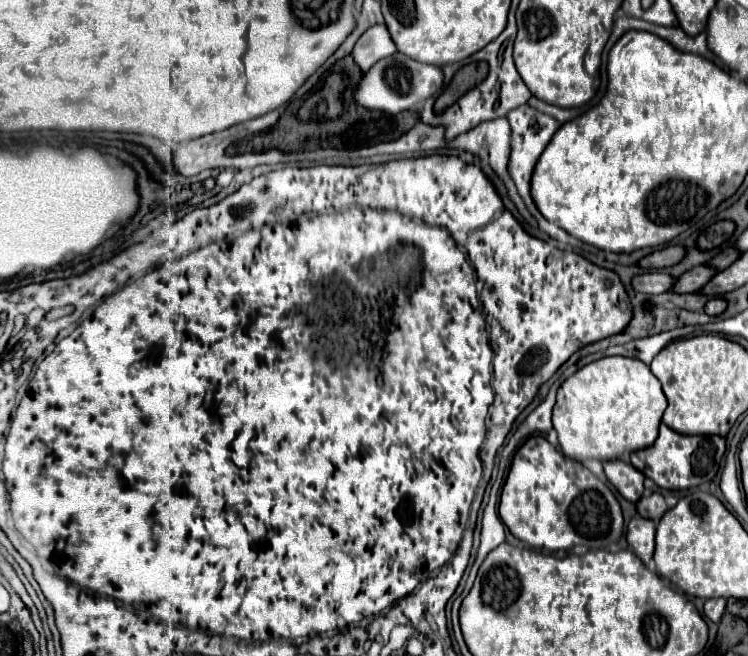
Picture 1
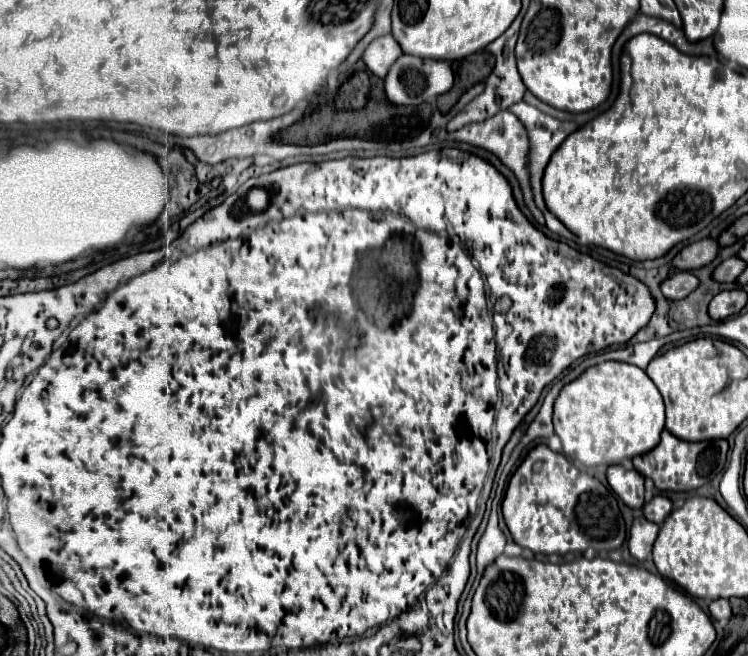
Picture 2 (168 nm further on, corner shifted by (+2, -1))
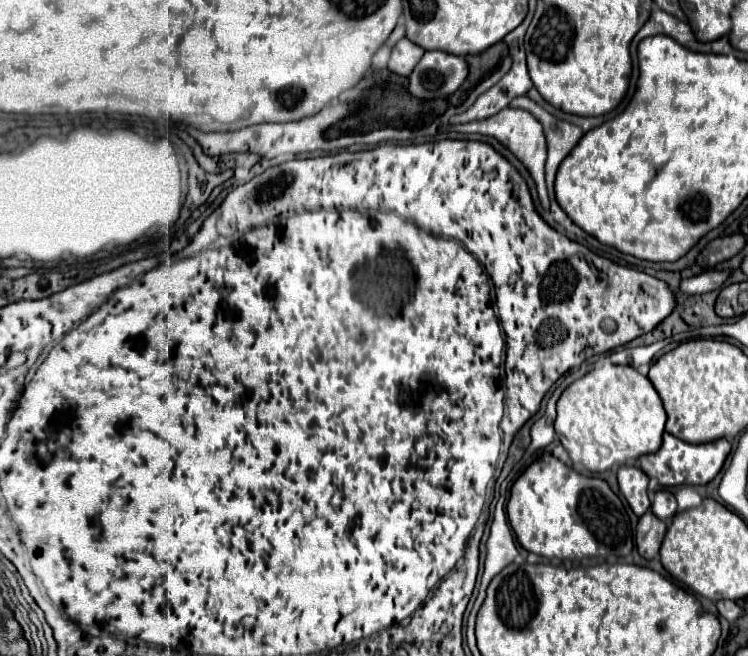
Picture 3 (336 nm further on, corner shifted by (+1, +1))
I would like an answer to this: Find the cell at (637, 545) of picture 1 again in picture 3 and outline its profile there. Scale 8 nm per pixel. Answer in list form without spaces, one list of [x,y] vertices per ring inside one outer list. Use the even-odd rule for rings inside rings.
[[[652,511],[644,513],[640,517],[640,521],[638,521],[638,527],[636,527],[638,553],[644,559],[654,559],[658,555],[658,551],[660,551],[664,533],[666,533],[666,523],[656,519],[656,515],[652,515]]]

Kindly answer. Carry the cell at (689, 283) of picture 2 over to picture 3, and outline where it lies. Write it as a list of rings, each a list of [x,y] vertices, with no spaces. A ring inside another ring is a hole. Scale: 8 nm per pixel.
[[[710,269],[710,271],[704,271],[692,279],[684,279],[680,289],[684,293],[708,293],[708,291],[714,291],[714,289],[720,289],[724,285],[724,281],[730,277],[730,271],[724,269],[724,271],[716,271],[716,269]]]

